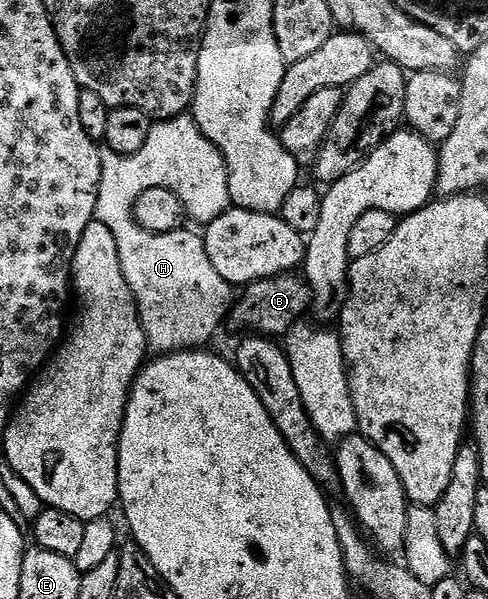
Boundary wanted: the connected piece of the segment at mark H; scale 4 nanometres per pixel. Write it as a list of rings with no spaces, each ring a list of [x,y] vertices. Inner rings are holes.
[[[183,115],[151,124],[148,143],[144,143],[144,147],[140,147],[136,155],[116,155],[116,151],[108,148],[103,148],[101,155],[102,170],[94,215],[100,223],[104,223],[104,227],[108,227],[108,231],[112,231],[116,239],[116,251],[120,251],[120,267],[124,271],[124,279],[128,279],[128,287],[134,293],[147,346],[158,355],[185,353],[187,349],[209,346],[208,343],[217,335],[218,328],[227,324],[236,300],[235,286],[228,284],[216,272],[216,267],[212,267],[205,240],[199,234],[197,237],[196,234],[189,233],[189,228],[186,227],[175,229],[173,233],[149,233],[135,221],[134,208],[144,191],[152,187],[164,187],[171,189],[180,198],[191,220],[194,218],[202,227],[210,225],[232,205],[228,187],[230,170],[226,167],[222,152],[203,135],[193,116]]]

